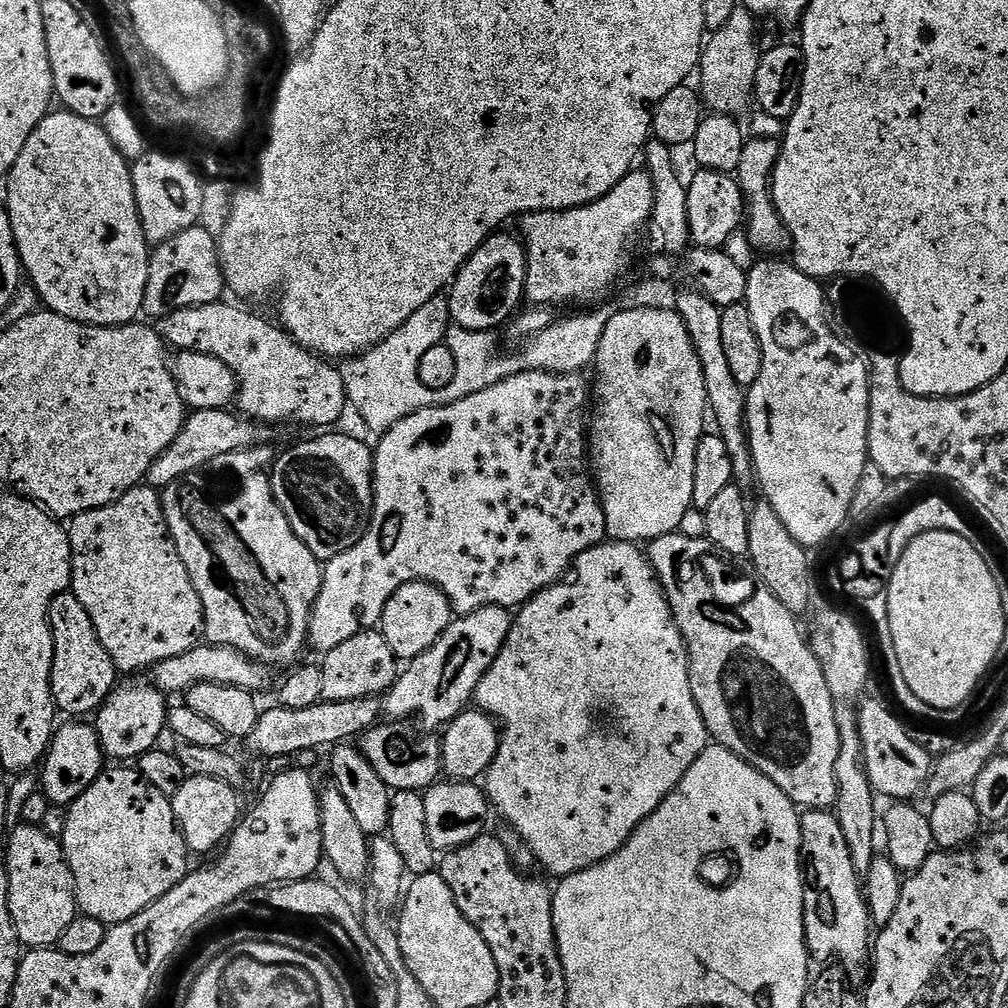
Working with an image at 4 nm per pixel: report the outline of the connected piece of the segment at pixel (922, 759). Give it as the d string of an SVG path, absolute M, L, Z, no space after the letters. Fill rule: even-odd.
M883 699L867 700L859 705L858 726L864 751L864 765L872 783L872 790L881 797L889 796L889 801L892 802L911 801L916 798L912 796L925 791L928 777L932 775L934 767L933 757L928 757L927 750L904 729L905 721L889 708Z

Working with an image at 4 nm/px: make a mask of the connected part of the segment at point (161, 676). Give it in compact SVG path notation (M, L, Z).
M204 642L186 654L164 659L162 663L155 665L152 680L159 690L170 696L176 692L186 692L196 684L225 684L231 688L241 688L253 694L260 694L268 680L268 672L269 669L265 665L259 664L257 660L250 659L238 650Z

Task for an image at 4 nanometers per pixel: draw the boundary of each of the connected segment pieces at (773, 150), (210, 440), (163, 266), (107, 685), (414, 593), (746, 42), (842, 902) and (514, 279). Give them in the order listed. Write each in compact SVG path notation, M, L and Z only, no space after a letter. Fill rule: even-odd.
M749 137L742 148L741 161L735 176L744 192L746 209L746 235L757 255L782 258L789 255L793 238L781 220L772 201L771 177L780 157L781 141L772 137Z
M219 408L218 410L195 409L185 419L182 430L163 454L150 466L147 483L157 490L171 486L176 480L199 473L200 468L207 469L222 454L247 448L263 448L271 445L277 429L267 422L252 419L236 410Z
M187 228L166 243L155 245L148 262L148 281L144 295L144 312L147 315L163 318L174 310L215 304L225 292L218 240L207 228Z
M71 590L58 594L48 611L48 621L54 638L54 662L52 663L52 697L61 713L69 712L69 717L84 718L87 712L95 713L111 695L118 684L118 673L106 646L98 642L94 622L82 602Z
M415 580L402 586L386 602L386 610L380 619L378 630L386 638L390 650L394 650L397 661L407 662L418 658L452 625L454 613L448 595L434 584Z
M748 8L734 10L734 15L722 26L722 30L712 33L710 44L704 46L700 54L701 86L699 93L703 103L713 113L721 116L736 116L754 100L756 75L762 55L762 48L756 45L757 17Z
M808 810L801 815L800 854L803 867L806 869L804 941L808 943L811 959L841 964L849 985L863 985L870 976L870 941L874 936L874 925L868 913L868 901L864 899L862 877L854 870L854 858L850 858L850 846L846 846L846 838L842 834L842 826L836 815L828 810Z
M500 230L489 236L488 241L460 267L460 273L447 289L446 299L451 323L455 327L458 326L457 329L466 332L491 332L499 329L499 324L507 325L517 315L521 307L520 300L525 299L524 284L528 280L528 254L524 251L523 243L515 235L507 236L506 233L507 231Z

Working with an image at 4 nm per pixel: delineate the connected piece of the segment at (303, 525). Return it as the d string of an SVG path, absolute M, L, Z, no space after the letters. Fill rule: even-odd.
M328 430L325 436L316 436L313 440L304 440L293 448L275 457L270 468L272 493L278 506L286 514L294 534L302 538L317 560L327 562L338 554L350 550L366 534L368 523L372 520L372 503L374 490L372 489L372 466L374 452L367 448L356 436L343 436L340 430Z

